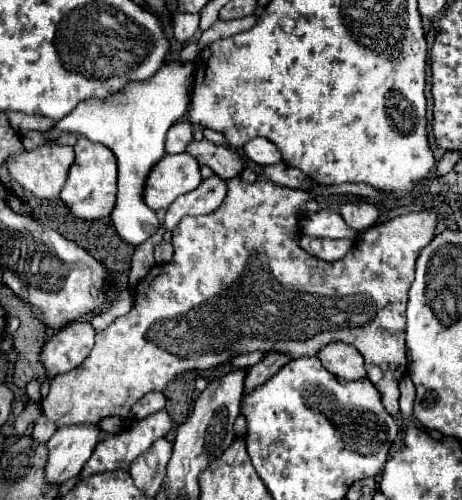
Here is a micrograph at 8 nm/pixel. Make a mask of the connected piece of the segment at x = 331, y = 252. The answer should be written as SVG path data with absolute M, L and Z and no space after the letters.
M301 235L303 249L307 249L311 255L317 255L323 261L339 261L353 249L353 239L313 239L307 235Z

